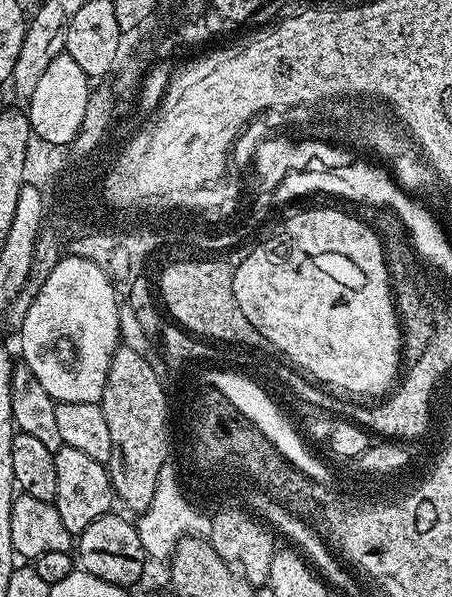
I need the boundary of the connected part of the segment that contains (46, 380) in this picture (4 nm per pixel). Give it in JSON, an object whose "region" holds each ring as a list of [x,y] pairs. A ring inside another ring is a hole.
{"region":[[[66,255],[61,258],[61,261],[56,263],[56,267],[53,267],[51,275],[48,276],[44,285],[40,288],[39,293],[35,297],[35,301],[28,307],[27,314],[20,328],[20,335],[22,335],[21,360],[28,367],[32,367],[32,375],[36,375],[40,387],[44,387],[44,391],[48,391],[48,395],[56,403],[59,401],[63,401],[64,403],[99,403],[102,400],[104,383],[108,379],[110,360],[120,344],[118,332],[118,306],[120,304],[120,297],[114,294],[114,284],[115,282],[105,273],[104,269],[96,263],[90,262],[88,258],[77,255],[70,255],[70,257],[68,257],[68,255]]]}

